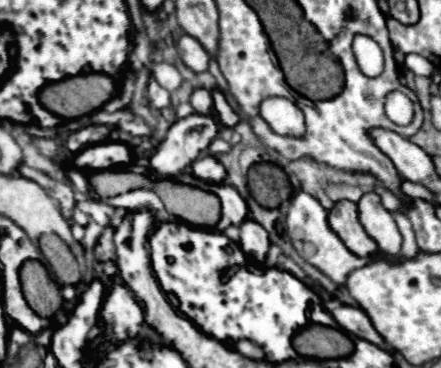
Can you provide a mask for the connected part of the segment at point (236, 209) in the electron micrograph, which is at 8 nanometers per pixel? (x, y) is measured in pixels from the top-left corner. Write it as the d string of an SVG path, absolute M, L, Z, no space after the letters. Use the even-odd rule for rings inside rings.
M212 184L212 186L206 186L206 190L210 190L212 194L220 196L220 220L216 224L216 230L224 232L228 226L240 226L246 216L248 216L248 208L246 208L246 202L242 200L242 196L238 194L238 190L230 184Z

